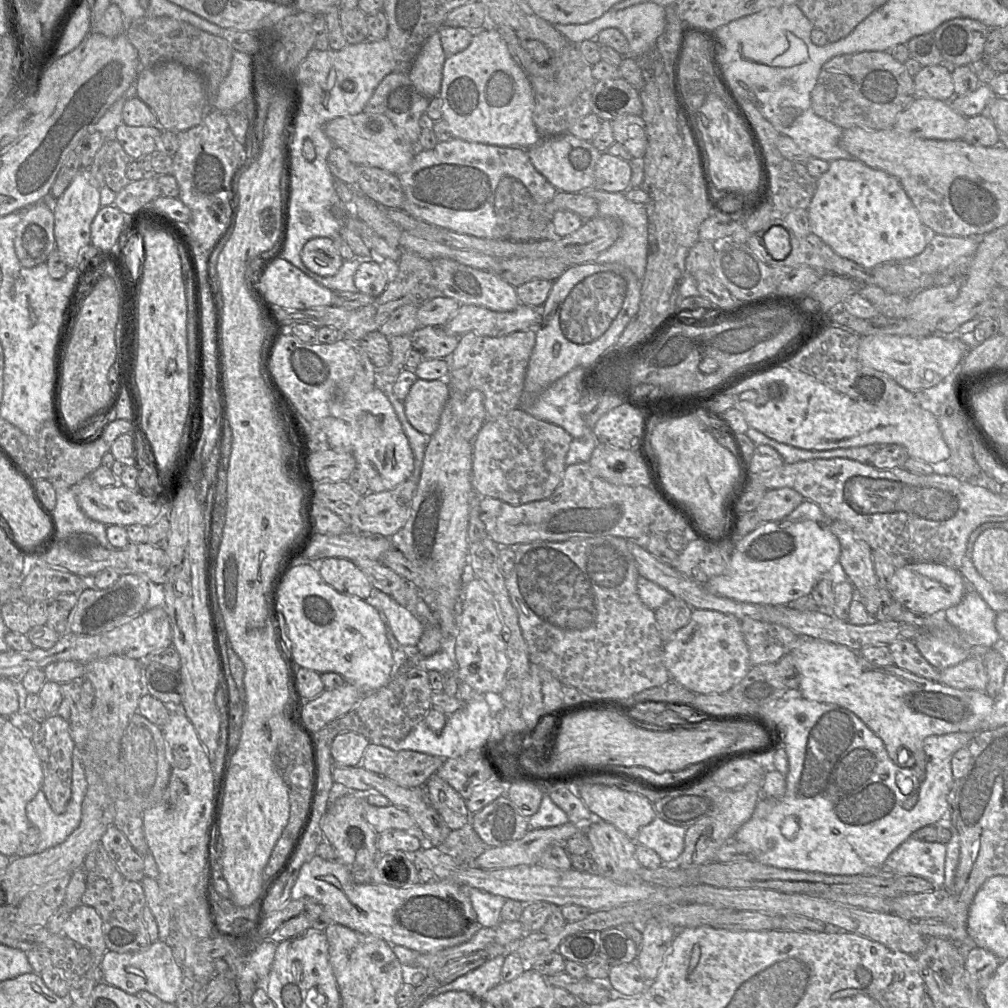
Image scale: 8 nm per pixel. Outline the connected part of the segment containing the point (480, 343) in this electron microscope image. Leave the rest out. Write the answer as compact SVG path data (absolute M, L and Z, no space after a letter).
M534 329L514 332L502 337L480 336L473 332L459 335L459 342L449 358L450 371L446 378L452 391L468 394L471 390L479 390L484 397L484 408L487 419L504 416L523 403L523 389L529 359L535 346L536 332Z

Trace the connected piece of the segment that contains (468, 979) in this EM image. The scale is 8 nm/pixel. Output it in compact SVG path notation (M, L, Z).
M499 955L480 967L458 977L451 983L443 985L434 991L432 996L438 996L450 991L465 991L481 999L488 990L501 982L501 970L504 960L505 956Z

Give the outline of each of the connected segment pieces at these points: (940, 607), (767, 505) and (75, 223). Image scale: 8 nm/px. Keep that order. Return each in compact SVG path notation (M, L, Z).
M933 562L910 564L896 569L888 585L888 591L895 601L905 609L927 615L942 614L960 603L967 588L966 581L957 569Z
M792 488L769 489L755 511L762 523L780 521L803 501L804 497Z
M80 168L64 193L51 203L54 213L56 249L68 269L75 268L79 253L91 244L91 223L101 208L100 189L96 188L89 168Z

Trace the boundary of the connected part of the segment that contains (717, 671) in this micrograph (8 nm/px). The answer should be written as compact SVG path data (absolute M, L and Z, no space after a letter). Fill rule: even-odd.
M693 609L688 624L663 644L663 651L671 679L695 694L728 693L751 668L740 620L715 610Z

